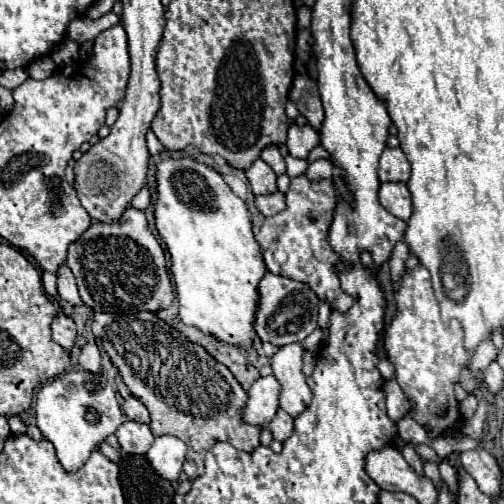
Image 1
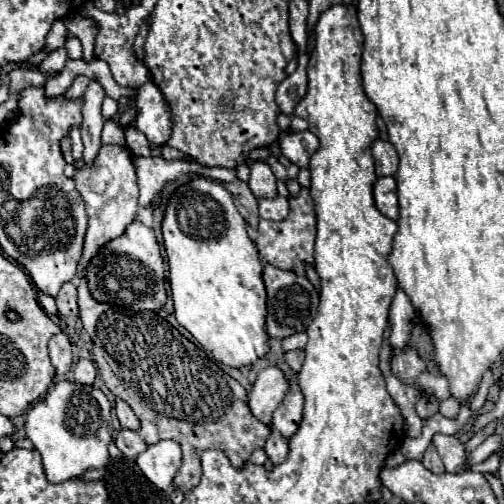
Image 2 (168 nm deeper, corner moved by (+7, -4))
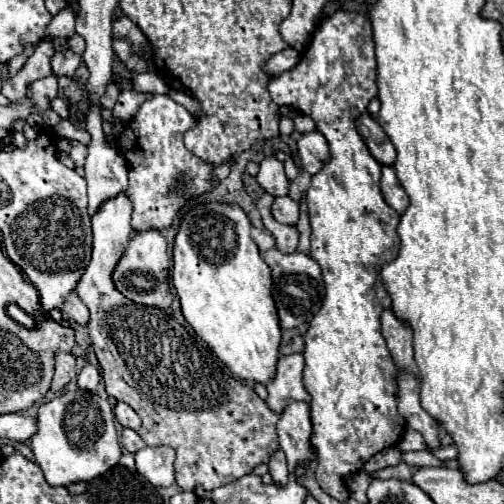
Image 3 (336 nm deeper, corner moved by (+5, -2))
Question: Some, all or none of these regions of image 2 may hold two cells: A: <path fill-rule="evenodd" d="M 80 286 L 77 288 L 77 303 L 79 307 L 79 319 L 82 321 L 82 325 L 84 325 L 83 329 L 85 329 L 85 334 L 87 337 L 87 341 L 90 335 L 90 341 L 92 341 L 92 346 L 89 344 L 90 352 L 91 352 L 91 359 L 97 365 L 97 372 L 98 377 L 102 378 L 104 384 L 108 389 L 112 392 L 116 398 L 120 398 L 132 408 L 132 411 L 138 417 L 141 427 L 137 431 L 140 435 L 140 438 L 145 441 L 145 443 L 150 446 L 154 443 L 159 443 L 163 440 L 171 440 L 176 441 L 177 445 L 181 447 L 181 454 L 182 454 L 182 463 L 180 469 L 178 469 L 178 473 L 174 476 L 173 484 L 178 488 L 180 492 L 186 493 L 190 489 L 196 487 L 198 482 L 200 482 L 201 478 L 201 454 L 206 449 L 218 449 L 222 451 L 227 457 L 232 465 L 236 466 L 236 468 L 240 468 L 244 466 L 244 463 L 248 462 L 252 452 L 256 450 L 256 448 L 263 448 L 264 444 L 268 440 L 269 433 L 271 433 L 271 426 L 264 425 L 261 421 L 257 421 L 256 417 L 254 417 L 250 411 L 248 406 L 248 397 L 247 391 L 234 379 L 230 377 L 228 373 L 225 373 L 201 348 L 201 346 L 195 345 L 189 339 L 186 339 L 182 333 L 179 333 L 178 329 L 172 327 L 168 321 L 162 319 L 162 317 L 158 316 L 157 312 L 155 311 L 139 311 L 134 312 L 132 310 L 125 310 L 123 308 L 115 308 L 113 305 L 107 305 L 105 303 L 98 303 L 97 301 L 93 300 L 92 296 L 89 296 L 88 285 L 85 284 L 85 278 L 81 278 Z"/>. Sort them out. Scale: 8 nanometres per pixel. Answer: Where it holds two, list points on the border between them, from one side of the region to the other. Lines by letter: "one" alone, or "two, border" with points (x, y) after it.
A: one

